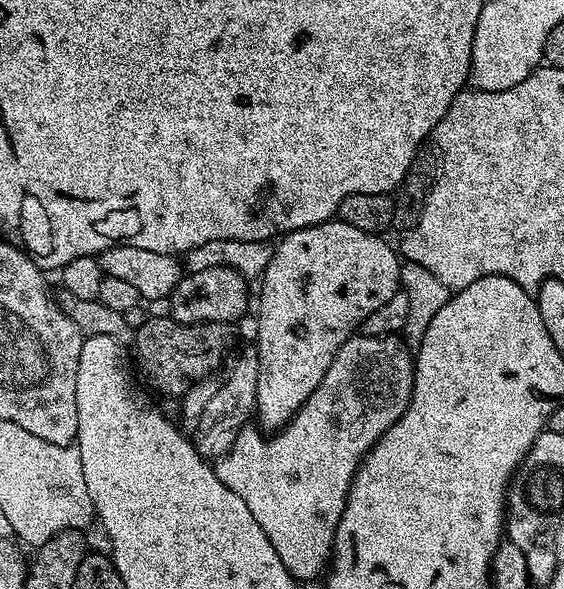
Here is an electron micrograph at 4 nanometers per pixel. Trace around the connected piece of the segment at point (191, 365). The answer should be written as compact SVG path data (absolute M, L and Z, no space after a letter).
M171 315L156 316L148 320L140 329L135 329L136 356L140 359L140 368L144 376L157 388L157 393L165 396L183 397L186 390L193 388L195 384L207 381L208 376L224 360L228 352L228 331L227 324L180 324L173 320Z

